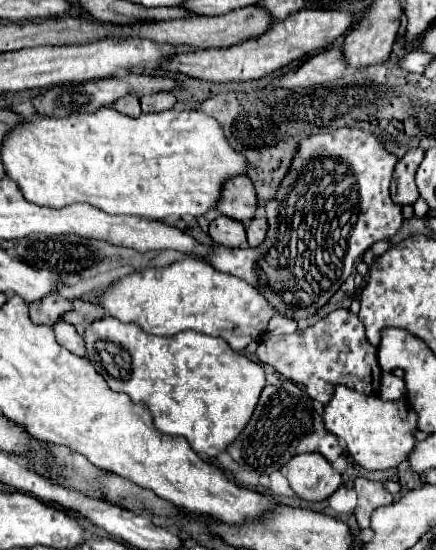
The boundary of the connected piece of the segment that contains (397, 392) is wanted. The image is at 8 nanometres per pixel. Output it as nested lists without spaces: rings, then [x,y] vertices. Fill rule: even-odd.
[[[383,372],[381,376],[381,386],[379,386],[379,396],[385,400],[397,400],[405,396],[405,384],[403,378],[397,378],[391,372]]]

